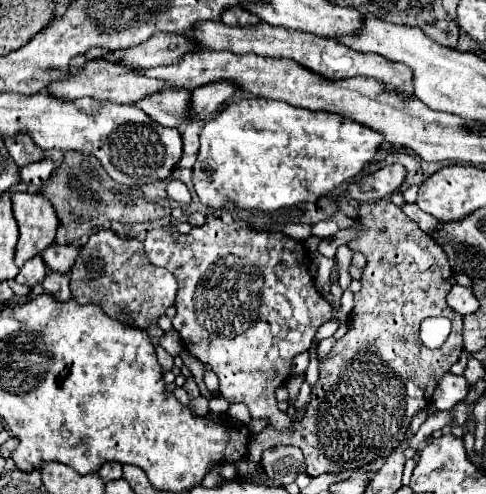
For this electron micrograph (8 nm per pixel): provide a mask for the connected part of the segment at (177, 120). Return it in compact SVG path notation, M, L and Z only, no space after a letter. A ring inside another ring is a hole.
M160 90L154 92L138 102L134 102L132 106L140 108L142 112L146 112L154 122L158 122L160 126L176 126L176 128L184 128L190 120L190 92L182 92L182 90Z

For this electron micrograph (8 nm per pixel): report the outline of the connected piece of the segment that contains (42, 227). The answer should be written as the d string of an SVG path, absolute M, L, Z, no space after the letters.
M30 192L12 194L14 216L18 220L20 238L14 252L14 264L22 268L22 264L46 250L58 228L58 216L46 198Z

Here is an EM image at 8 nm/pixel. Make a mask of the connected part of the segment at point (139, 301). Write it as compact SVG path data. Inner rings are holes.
M100 230L80 248L70 270L70 290L78 304L94 302L110 318L144 330L148 326L156 326L158 316L174 304L178 286L176 278L166 268L150 266L138 238L120 238L112 230Z

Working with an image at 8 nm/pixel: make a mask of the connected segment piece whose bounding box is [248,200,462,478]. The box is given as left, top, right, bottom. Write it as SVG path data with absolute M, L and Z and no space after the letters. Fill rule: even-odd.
M378 200L378 202L372 202L372 204L358 204L356 206L356 224L360 228L360 234L348 242L348 248L354 250L354 252L362 252L368 260L368 266L364 268L364 274L360 278L362 282L362 288L358 294L354 294L354 308L350 312L350 330L346 332L344 338L340 338L338 342L334 342L332 350L328 352L328 356L320 362L320 378L318 382L312 386L312 400L310 400L310 406L304 414L304 418L300 422L294 422L294 426L290 430L276 430L274 426L266 426L260 434L256 434L250 442L250 450L248 450L248 458L258 462L260 460L260 454L268 448L274 448L274 446L280 446L280 444L286 444L286 446L298 446L302 452L304 452L304 462L306 462L306 474L308 476L320 476L324 472L346 472L346 470L356 470L356 468L362 468L378 458L384 458L390 454L390 450L394 450L394 446L400 446L406 438L408 438L408 432L410 432L410 420L412 416L416 414L416 410L420 408L426 408L430 404L430 398L436 390L436 382L442 378L442 374L446 374L458 358L460 358L460 350L462 350L462 316L456 314L454 310L450 310L450 306L446 304L446 296L452 288L450 284L450 278L452 278L452 272L450 272L450 266L446 262L446 254L442 254L442 250L438 250L438 246L434 246L434 242L430 242L430 236L424 234L416 222L410 222L410 218L406 218L402 214L402 210L398 206L394 206L390 200ZM432 316L446 316L452 320L452 332L448 336L448 340L438 348L438 350L430 350L426 348L420 338L418 338L418 332L420 332L420 322L424 318L432 318Z

